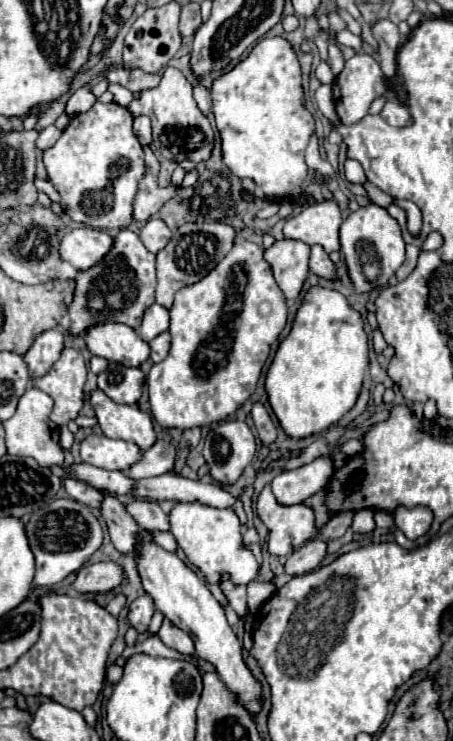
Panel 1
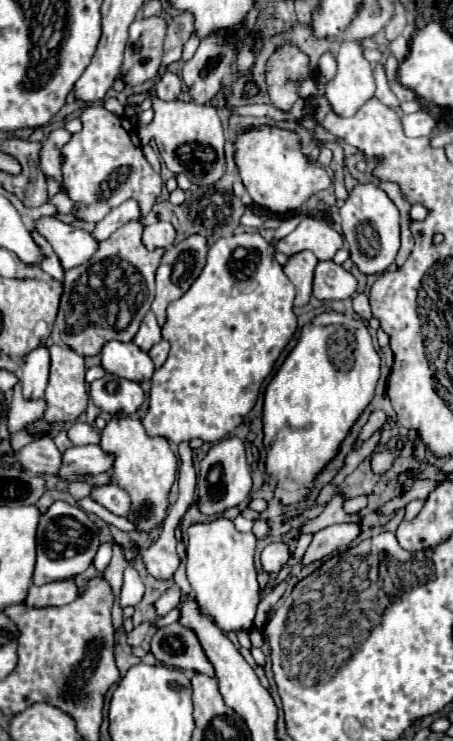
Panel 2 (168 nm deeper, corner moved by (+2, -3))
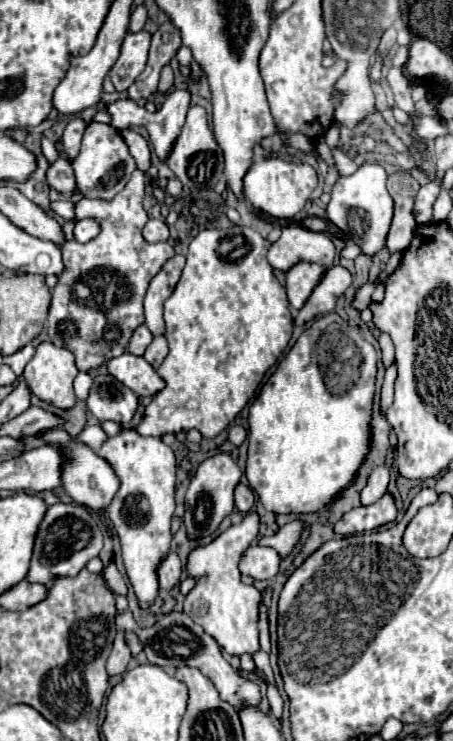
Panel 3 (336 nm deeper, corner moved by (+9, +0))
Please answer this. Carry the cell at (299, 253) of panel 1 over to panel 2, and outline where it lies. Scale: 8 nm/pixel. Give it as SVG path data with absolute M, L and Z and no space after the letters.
M301 251L293 257L289 257L287 265L283 267L285 275L297 289L295 297L295 307L305 307L311 299L311 289L313 289L313 271L317 267L317 257L311 251Z

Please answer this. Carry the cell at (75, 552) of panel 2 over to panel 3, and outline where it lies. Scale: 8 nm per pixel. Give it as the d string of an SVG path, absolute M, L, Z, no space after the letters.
M54 504L46 510L34 544L34 554L28 570L28 582L48 584L54 578L76 576L88 560L100 554L104 540L102 526L80 506L74 504Z

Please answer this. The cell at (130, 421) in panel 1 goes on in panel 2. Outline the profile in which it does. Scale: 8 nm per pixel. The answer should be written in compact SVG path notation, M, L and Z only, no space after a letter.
M113 417L101 431L101 449L115 457L109 477L131 497L131 509L127 519L135 523L135 531L151 533L167 517L169 491L177 479L177 457L173 455L169 441L163 437L149 437L135 417Z

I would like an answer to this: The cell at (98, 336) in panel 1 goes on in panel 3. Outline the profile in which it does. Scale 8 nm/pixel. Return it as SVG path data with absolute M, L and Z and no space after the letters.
M124 352L122 356L110 358L106 366L108 366L108 372L124 386L134 390L136 396L154 396L164 388L164 380L142 356Z

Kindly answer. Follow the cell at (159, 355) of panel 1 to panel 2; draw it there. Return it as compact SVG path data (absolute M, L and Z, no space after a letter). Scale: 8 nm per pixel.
M163 339L163 341L159 341L157 345L153 345L151 347L151 351L149 351L149 357L153 359L153 363L155 363L155 367L159 369L165 361L167 361L167 355L169 355L169 343Z

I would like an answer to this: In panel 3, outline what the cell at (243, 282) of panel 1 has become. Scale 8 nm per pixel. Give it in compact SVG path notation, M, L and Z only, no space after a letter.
M230 226L226 230L202 230L188 246L188 254L186 254L186 266L182 270L182 278L180 282L176 284L172 296L164 302L164 322L166 322L166 340L168 340L168 346L170 346L170 352L168 356L164 358L162 366L158 368L158 376L166 382L166 386L154 394L152 402L146 406L144 410L144 416L138 424L138 432L142 436L164 436L164 434L178 434L178 432L190 432L190 430L198 430L204 438L214 438L218 436L234 418L236 414L248 404L248 400L256 394L264 374L268 372L270 366L276 364L276 360L280 358L280 354L284 352L284 348L288 346L290 342L290 336L292 336L292 326L294 326L294 320L292 320L292 314L288 310L288 298L286 298L286 288L276 280L274 276L274 270L272 266L268 264L266 260L266 252L270 248L270 242L266 238L262 238L254 228L248 228L248 226Z

